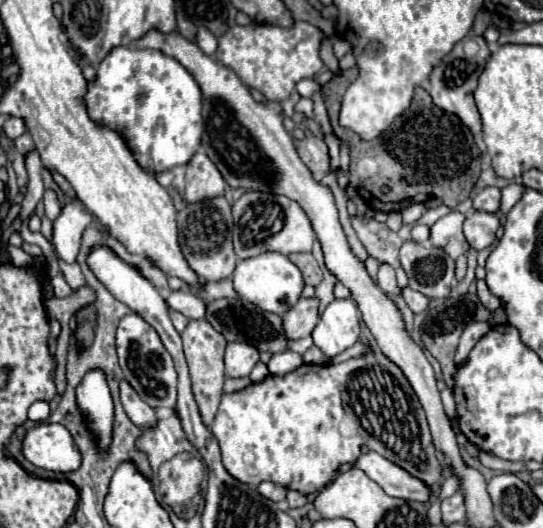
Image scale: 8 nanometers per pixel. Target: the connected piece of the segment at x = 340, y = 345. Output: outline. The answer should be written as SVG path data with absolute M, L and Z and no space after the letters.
M334 299L320 315L312 339L328 357L352 347L360 337L360 315L350 299Z

